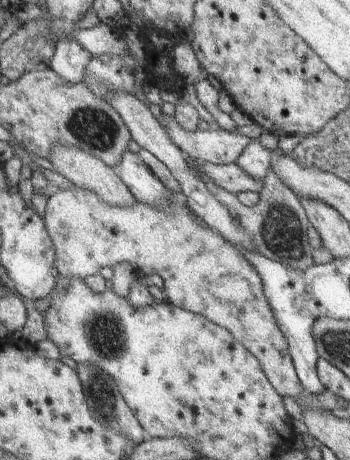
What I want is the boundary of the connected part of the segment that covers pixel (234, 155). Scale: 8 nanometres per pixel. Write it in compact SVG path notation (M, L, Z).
M164 114L164 119L159 120L160 124L165 128L166 133L172 140L172 143L183 153L192 156L200 162L211 163L214 165L228 165L236 163L246 146L251 142L246 136L240 135L232 131L226 131L221 128L215 131L202 131L197 129L193 132L184 131L174 120Z

